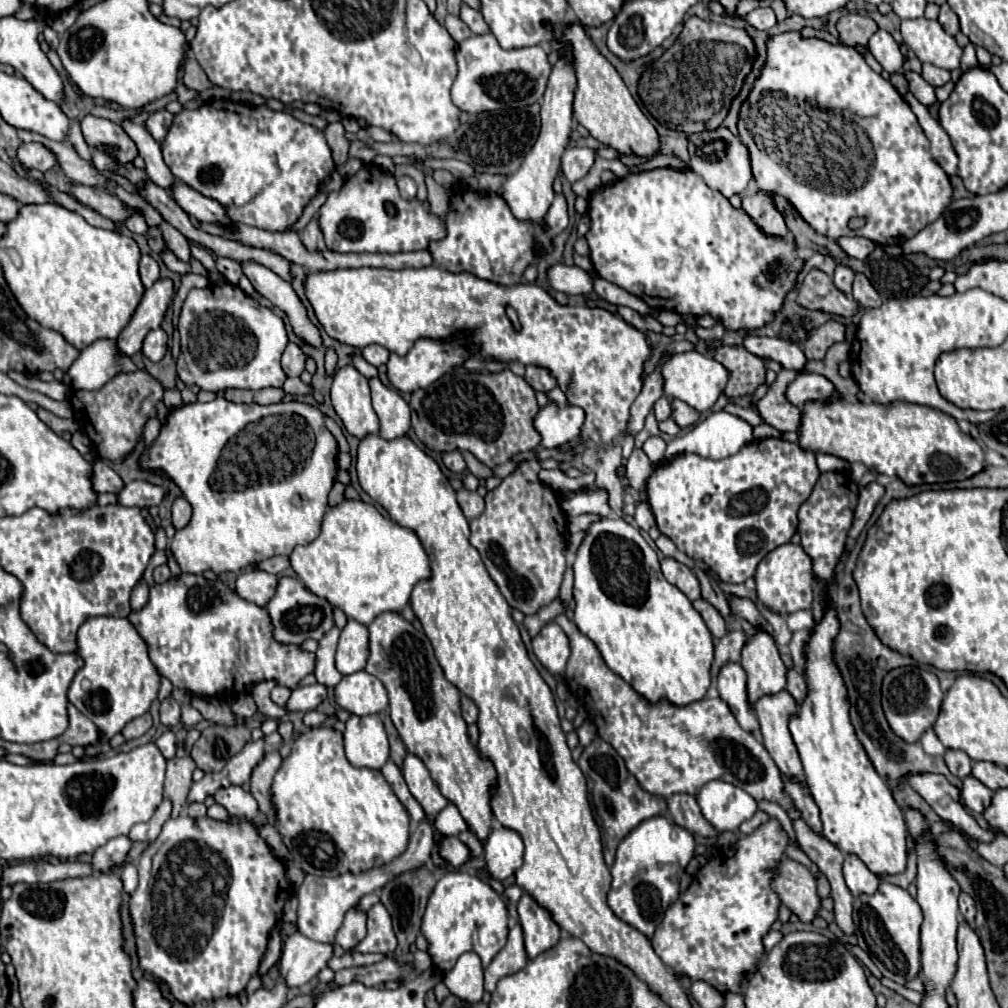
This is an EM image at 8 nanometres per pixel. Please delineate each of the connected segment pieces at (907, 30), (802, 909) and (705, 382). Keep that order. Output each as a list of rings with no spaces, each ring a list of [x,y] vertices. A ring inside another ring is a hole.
[[[926,17],[904,19],[902,39],[922,63],[932,63],[948,71],[960,67],[962,47],[942,29],[938,21],[930,21]]]
[[[784,857],[776,867],[770,887],[774,887],[774,893],[780,897],[780,901],[788,905],[802,923],[810,923],[814,919],[820,899],[816,895],[816,879],[806,867]]]
[[[688,351],[688,353],[678,353],[670,361],[666,361],[662,365],[662,377],[664,377],[664,395],[682,399],[702,413],[716,403],[716,399],[720,397],[720,393],[728,383],[730,371],[726,371],[726,367],[712,357],[706,357],[698,351]]]

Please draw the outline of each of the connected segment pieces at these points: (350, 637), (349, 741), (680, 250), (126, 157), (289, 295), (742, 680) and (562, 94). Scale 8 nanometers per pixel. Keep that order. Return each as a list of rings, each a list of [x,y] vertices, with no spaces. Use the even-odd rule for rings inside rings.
[[[348,619],[346,627],[340,631],[336,649],[336,667],[342,675],[362,671],[368,659],[368,629],[366,625]]]
[[[350,715],[344,723],[344,749],[346,757],[354,767],[380,769],[388,757],[388,737],[378,715]]]
[[[652,169],[652,171],[644,171],[644,173],[630,173],[626,177],[620,177],[612,185],[602,185],[602,187],[594,189],[588,197],[588,211],[586,213],[588,213],[588,219],[592,223],[588,233],[586,233],[586,241],[590,245],[592,265],[600,277],[604,277],[610,283],[616,283],[618,287],[626,289],[628,293],[632,293],[636,297],[640,297],[650,309],[658,309],[658,311],[670,311],[672,309],[676,313],[690,313],[696,317],[710,313],[714,319],[722,319],[726,329],[758,329],[764,323],[768,323],[774,317],[774,313],[780,311],[786,295],[792,291],[792,287],[796,283],[798,271],[802,269],[802,259],[796,255],[796,245],[788,245],[780,237],[764,235],[752,223],[752,219],[744,213],[744,209],[734,209],[722,193],[710,189],[704,183],[704,179],[694,171],[682,173],[676,169]]]
[[[86,115],[82,119],[82,133],[84,133],[86,143],[92,149],[118,147],[114,157],[122,163],[128,163],[138,155],[136,143],[128,137],[128,133],[122,129],[120,123],[114,123],[102,117],[94,117],[94,115]]]
[[[242,263],[242,271],[244,275],[250,279],[250,283],[254,285],[254,289],[258,293],[262,293],[266,299],[270,299],[280,311],[284,311],[288,315],[288,321],[294,329],[294,333],[312,347],[322,347],[322,337],[318,327],[310,321],[306,305],[302,303],[302,299],[296,295],[296,291],[292,289],[290,283],[286,283],[284,279],[280,279],[276,273],[272,273],[270,269],[258,265],[258,263]]]
[[[728,663],[726,667],[722,667],[718,681],[716,681],[716,689],[718,689],[720,699],[734,713],[740,727],[744,731],[750,731],[752,735],[756,735],[760,731],[760,723],[758,723],[756,713],[752,711],[750,701],[748,701],[746,673],[742,671],[742,665],[740,663]]]
[[[564,45],[564,49],[558,53],[558,61],[552,67],[548,87],[544,93],[542,101],[542,127],[540,135],[530,149],[530,153],[524,157],[524,163],[520,169],[506,179],[506,183],[500,187],[500,195],[508,201],[512,213],[518,219],[528,219],[542,227],[542,217],[546,215],[552,199],[554,199],[554,189],[552,181],[558,175],[560,167],[560,155],[564,153],[570,131],[572,131],[572,101],[574,101],[574,91],[576,91],[576,75],[574,75],[574,65],[572,65],[572,53],[570,45]]]

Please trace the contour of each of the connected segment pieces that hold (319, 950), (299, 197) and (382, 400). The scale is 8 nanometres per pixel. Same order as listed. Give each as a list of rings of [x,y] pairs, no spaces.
[[[296,931],[282,945],[282,955],[278,963],[280,975],[286,979],[288,987],[300,987],[312,981],[318,971],[328,965],[332,955],[334,949],[330,943],[312,941]]]
[[[228,101],[206,103],[194,111],[184,109],[176,115],[162,143],[162,155],[178,181],[196,189],[204,197],[218,201],[236,223],[266,231],[284,231],[290,227],[302,215],[308,201],[318,193],[322,179],[334,169],[330,147],[320,129],[306,125],[288,113],[272,111],[266,105],[228,107]]]
[[[378,377],[368,379],[372,391],[372,405],[380,419],[380,437],[398,439],[410,429],[410,407],[402,395],[386,387]]]

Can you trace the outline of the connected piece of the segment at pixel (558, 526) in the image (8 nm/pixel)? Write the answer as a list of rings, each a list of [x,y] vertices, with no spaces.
[[[536,457],[518,463],[518,467],[508,477],[504,477],[496,489],[486,493],[486,507],[482,515],[470,521],[470,543],[478,549],[492,581],[508,605],[522,611],[524,615],[534,615],[558,597],[558,589],[566,571],[566,515],[554,491],[540,483],[538,471],[540,461]]]

